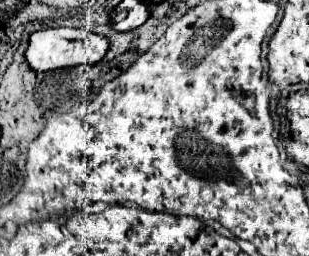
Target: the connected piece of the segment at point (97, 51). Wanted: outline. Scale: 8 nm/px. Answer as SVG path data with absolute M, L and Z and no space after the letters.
M47 28L31 34L29 48L25 52L27 62L37 72L47 72L65 66L79 66L79 64L97 64L109 50L109 40L101 34L81 30L81 28Z

